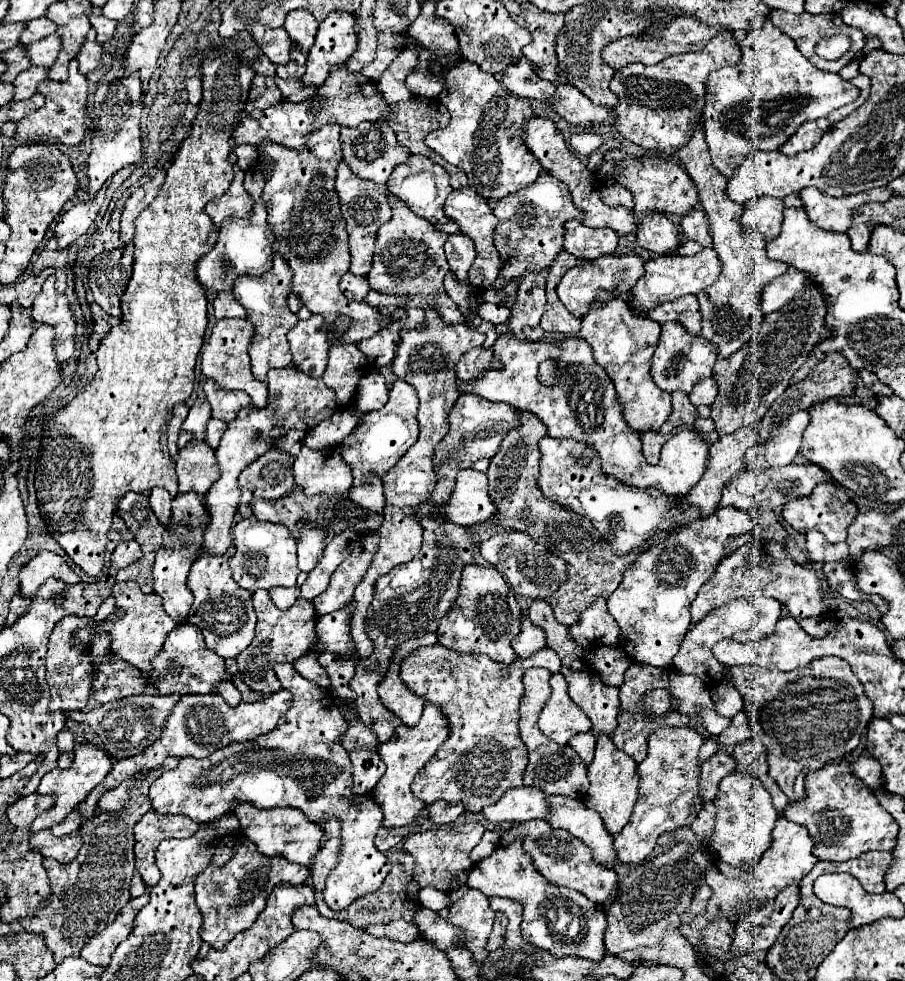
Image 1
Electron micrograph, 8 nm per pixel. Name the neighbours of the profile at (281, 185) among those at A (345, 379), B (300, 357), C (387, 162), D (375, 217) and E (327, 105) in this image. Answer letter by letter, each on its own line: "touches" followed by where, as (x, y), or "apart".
A: touches (346, 331)
B: touches (325, 325)
C: touches (340, 144)
D: touches (342, 216)
E: touches (304, 141)

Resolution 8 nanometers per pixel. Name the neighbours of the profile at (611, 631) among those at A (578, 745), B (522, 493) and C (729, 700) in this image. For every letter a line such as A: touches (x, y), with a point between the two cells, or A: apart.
A: apart
B: touches (587, 607)
C: apart

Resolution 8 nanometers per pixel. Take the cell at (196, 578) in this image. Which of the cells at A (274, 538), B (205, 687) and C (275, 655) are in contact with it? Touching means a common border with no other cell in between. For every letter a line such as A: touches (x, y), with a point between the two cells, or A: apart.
A: touches (232, 573)
B: touches (204, 640)
C: touches (254, 627)

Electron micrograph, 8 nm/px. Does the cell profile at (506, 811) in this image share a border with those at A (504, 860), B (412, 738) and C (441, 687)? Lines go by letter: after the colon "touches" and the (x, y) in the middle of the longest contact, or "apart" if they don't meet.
A: apart
B: apart
C: touches (500, 795)

